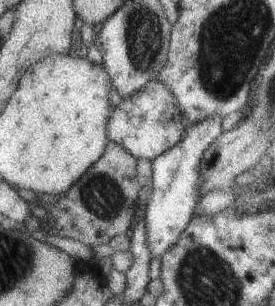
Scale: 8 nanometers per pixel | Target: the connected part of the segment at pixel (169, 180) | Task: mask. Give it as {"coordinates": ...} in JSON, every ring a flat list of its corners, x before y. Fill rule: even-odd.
{"coordinates":[[212,114,196,123,188,124,185,128,186,135,176,145,150,161,152,188,144,207,143,226,151,259,160,257,170,249,190,221,195,203,202,197,197,193,197,165,203,149,220,135,221,120,220,114]]}

